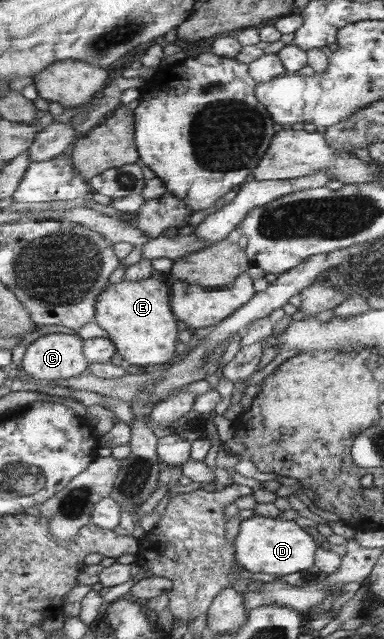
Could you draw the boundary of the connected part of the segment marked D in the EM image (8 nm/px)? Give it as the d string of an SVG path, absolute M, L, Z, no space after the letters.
M254 514L252 517L243 520L240 524L239 534L235 537L234 546L236 547L237 561L253 573L269 573L277 577L291 575L295 572L308 570L316 565L316 551L318 550L317 541L313 535L309 535L301 525L297 525L294 520L267 517Z

